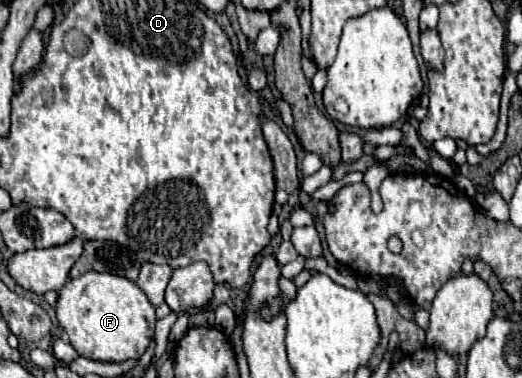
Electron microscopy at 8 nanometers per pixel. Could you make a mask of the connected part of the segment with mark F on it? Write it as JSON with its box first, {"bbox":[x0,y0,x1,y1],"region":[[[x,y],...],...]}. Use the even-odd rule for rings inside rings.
{"bbox":[56,272,156,362],"region":[[[86,272],[70,278],[58,292],[56,318],[80,356],[102,362],[140,358],[154,336],[156,324],[154,306],[146,294],[134,282],[110,272]]]}

